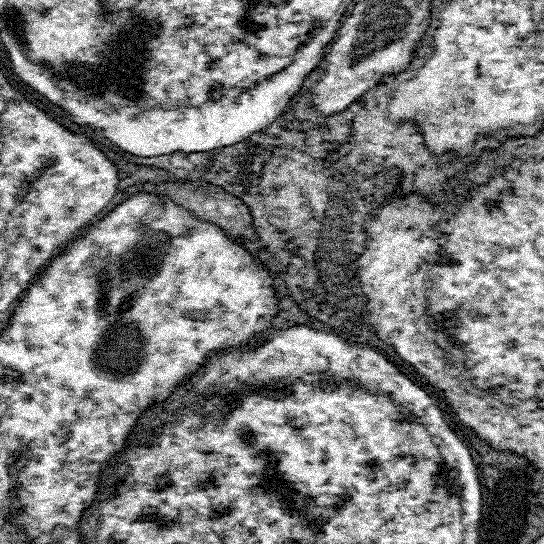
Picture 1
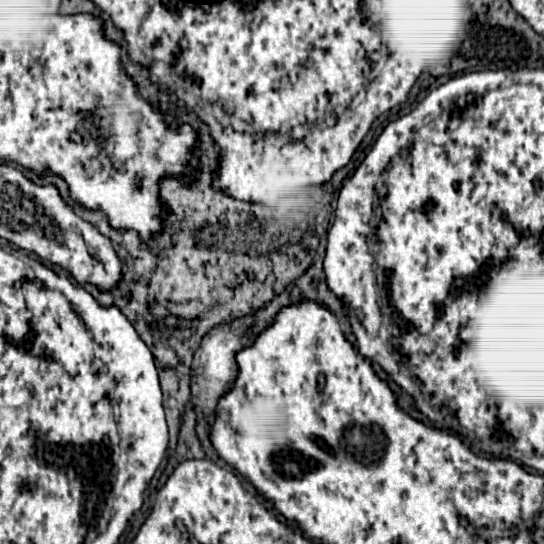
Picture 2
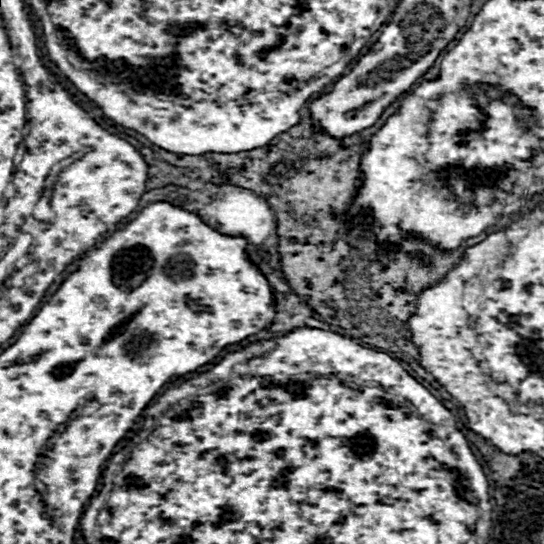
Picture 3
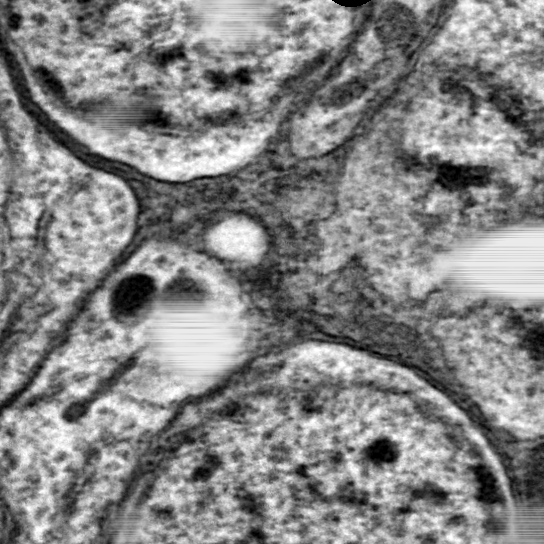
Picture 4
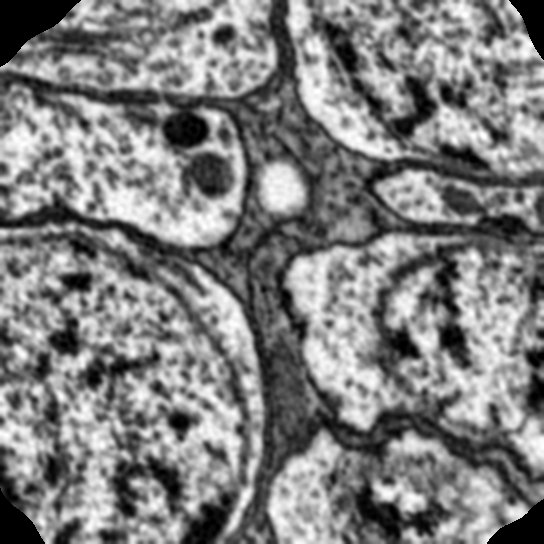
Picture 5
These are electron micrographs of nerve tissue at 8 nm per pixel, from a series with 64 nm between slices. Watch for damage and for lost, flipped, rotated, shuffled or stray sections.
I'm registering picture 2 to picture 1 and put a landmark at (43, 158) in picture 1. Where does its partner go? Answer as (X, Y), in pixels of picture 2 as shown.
(178, 535)

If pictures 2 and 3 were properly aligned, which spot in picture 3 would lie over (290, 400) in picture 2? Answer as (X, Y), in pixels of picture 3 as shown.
(193, 279)

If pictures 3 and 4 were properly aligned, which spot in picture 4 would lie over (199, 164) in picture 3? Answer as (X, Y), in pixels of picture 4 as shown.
(191, 191)

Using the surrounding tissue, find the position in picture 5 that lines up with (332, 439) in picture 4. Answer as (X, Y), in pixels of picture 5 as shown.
(165, 375)

